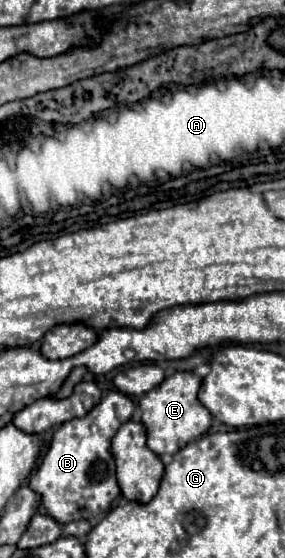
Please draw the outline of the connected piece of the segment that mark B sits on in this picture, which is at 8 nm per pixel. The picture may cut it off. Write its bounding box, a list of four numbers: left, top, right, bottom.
[29,391,135,525]

